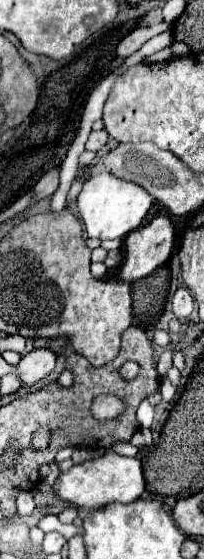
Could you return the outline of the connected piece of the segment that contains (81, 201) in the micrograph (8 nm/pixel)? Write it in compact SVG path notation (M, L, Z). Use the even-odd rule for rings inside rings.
M99 172L99 174L93 174L89 180L85 180L83 190L77 198L79 218L85 224L87 236L101 238L101 240L123 238L131 230L139 228L139 224L143 222L151 204L153 204L153 198L147 194L147 190L143 190L141 186L137 186L133 182L121 180L111 172Z

